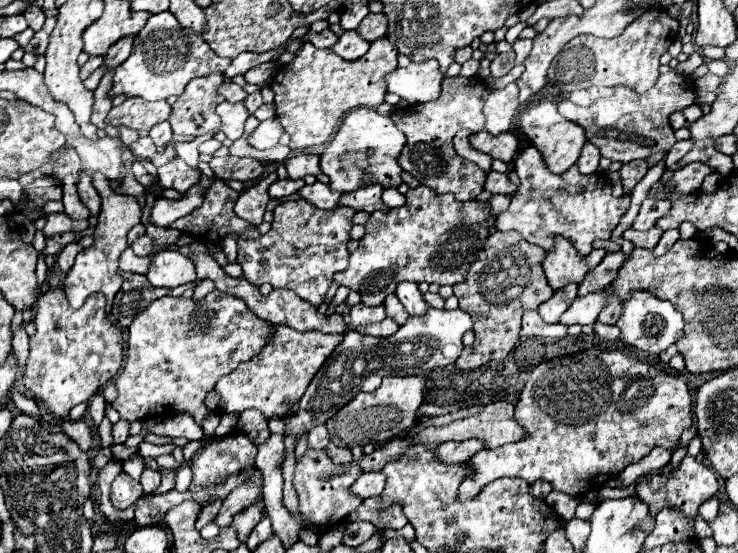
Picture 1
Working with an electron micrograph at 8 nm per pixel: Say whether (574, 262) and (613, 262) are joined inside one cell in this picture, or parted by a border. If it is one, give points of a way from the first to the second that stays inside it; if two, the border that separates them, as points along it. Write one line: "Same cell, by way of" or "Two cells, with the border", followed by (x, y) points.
Two cells, with the border (578, 285), (583, 281), (583, 278), (587, 275), (587, 272), (594, 270), (608, 253)

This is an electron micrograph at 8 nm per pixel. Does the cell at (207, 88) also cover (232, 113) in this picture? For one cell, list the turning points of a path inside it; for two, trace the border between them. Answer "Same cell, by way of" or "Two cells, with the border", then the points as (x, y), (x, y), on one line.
Two cells, with the border (221, 131), (221, 118), (217, 116), (215, 110), (217, 109), (217, 106), (221, 104), (221, 102), (225, 101)

